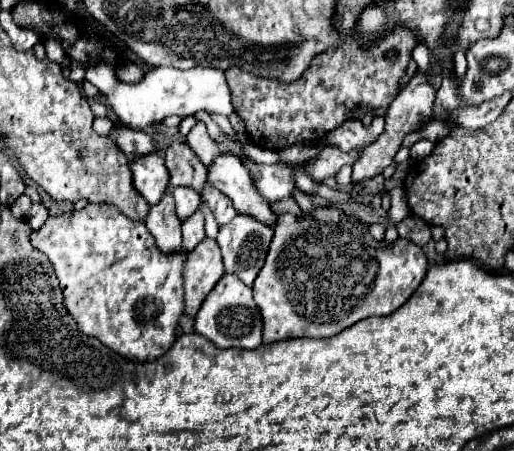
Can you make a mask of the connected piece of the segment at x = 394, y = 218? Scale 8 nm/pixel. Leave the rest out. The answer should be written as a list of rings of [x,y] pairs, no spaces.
[[[395,187],[389,191],[391,195],[391,211],[389,211],[389,221],[395,225],[397,221],[405,219],[409,215],[409,209],[407,209],[407,195],[405,195],[405,189],[403,187]]]

